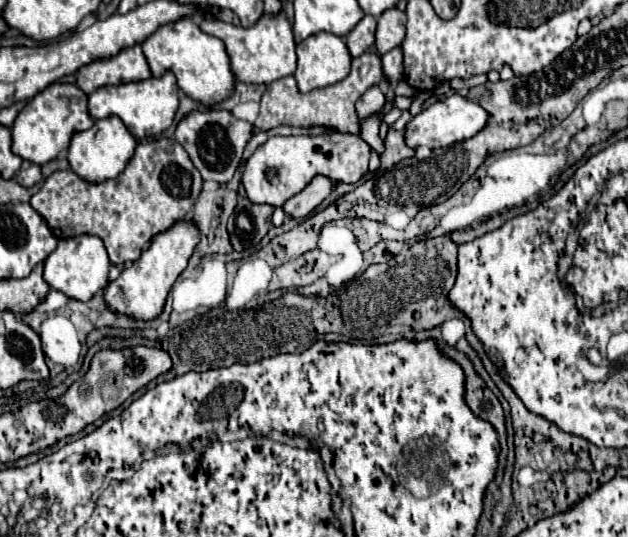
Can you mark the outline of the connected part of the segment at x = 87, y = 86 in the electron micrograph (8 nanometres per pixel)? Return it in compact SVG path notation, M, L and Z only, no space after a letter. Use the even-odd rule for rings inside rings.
M141 45L123 49L119 55L107 61L93 61L85 65L77 73L77 87L91 95L95 89L105 85L121 85L133 81L145 81L151 77L147 59L143 55Z

